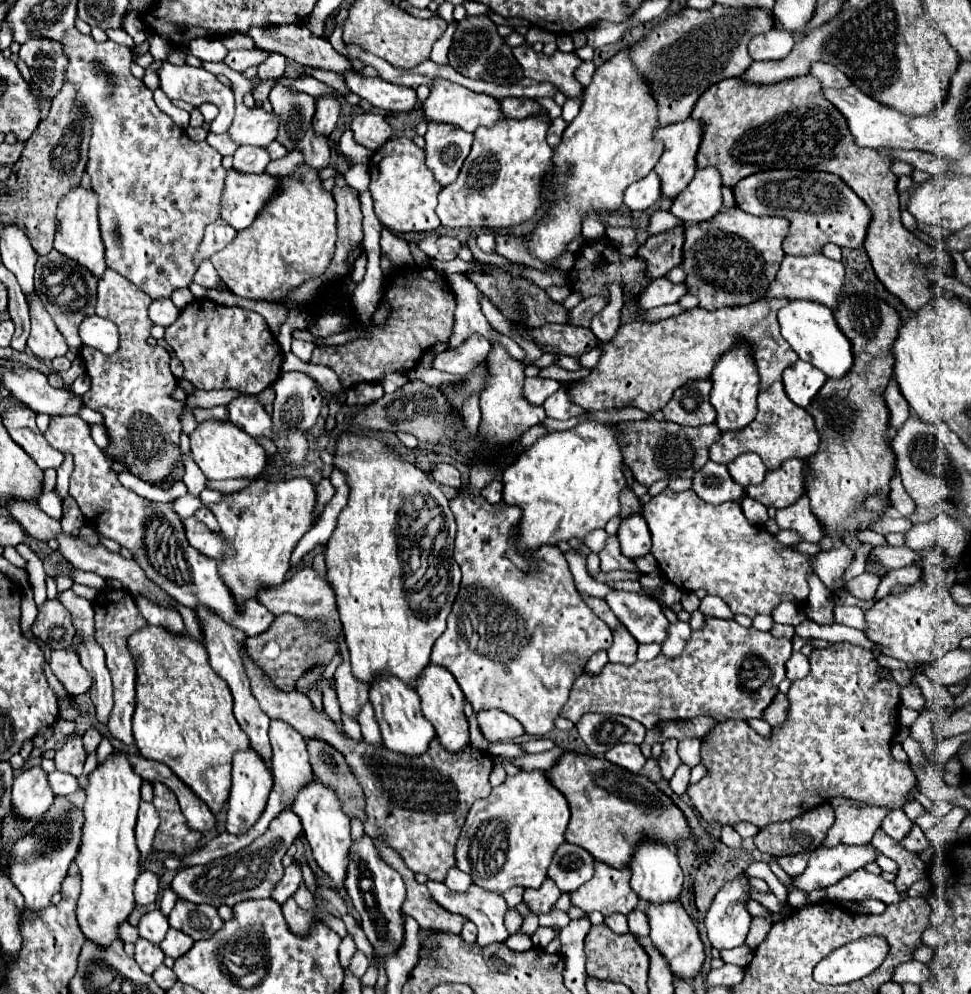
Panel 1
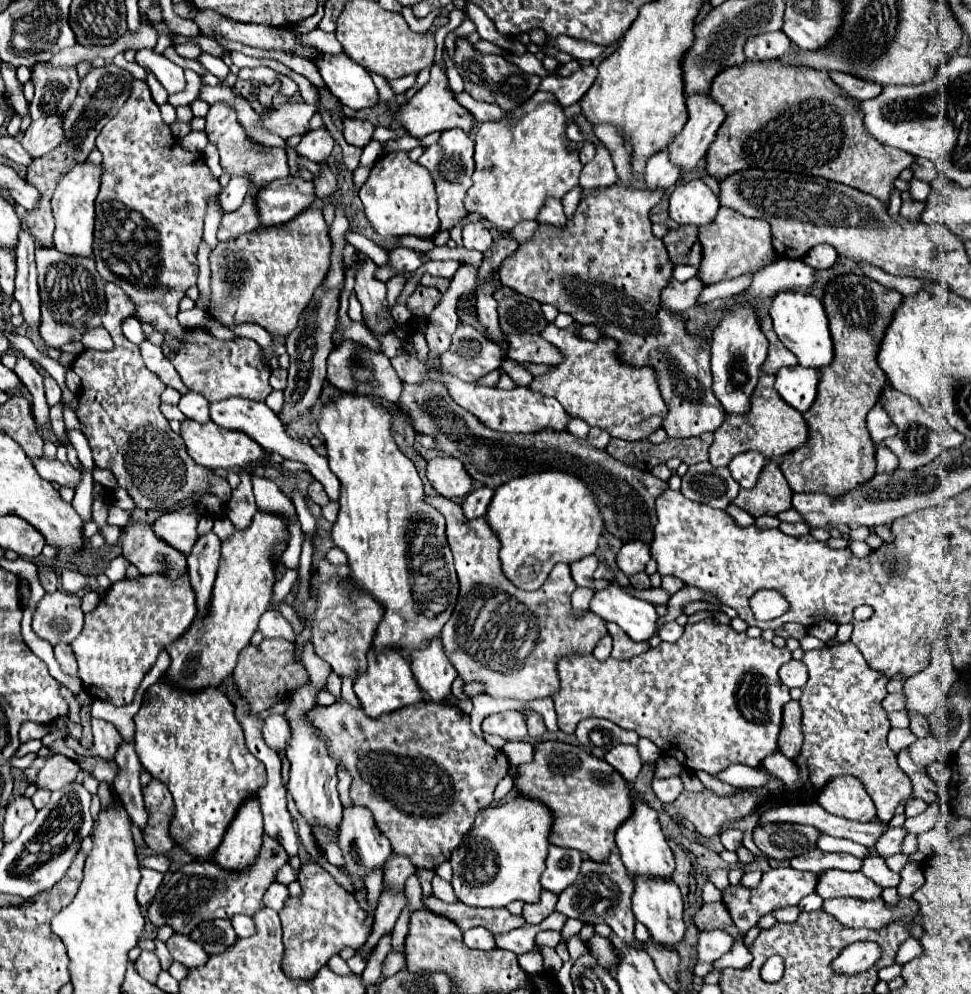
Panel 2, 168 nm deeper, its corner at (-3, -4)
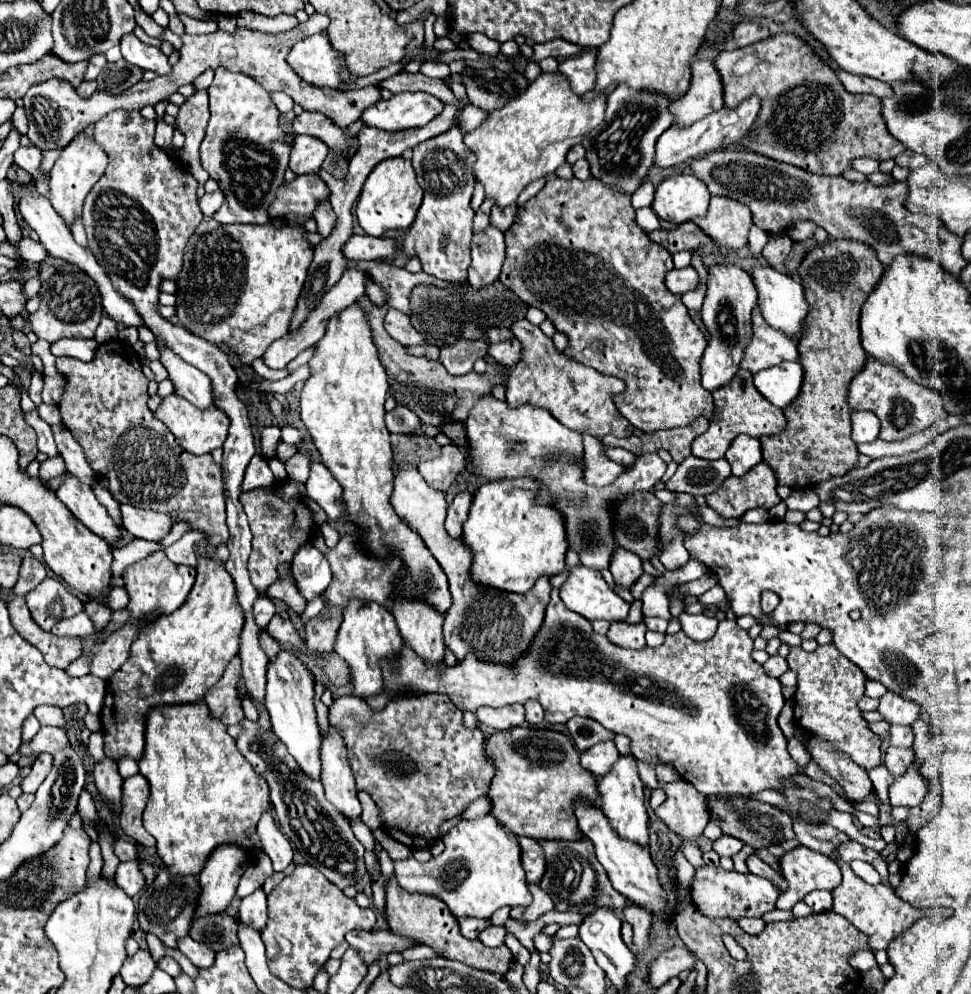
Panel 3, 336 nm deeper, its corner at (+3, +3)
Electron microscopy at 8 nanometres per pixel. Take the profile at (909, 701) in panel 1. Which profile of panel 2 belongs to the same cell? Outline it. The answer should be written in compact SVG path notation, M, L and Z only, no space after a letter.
M894 693L894 695L886 695L884 701L882 701L882 707L886 713L892 713L892 711L902 711L904 709L904 695L900 693Z

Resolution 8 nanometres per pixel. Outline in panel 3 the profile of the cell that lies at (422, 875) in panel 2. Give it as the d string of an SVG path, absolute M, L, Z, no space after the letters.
M475 917L459 918L460 933L470 940L475 940L478 934L486 929L491 923L487 919Z

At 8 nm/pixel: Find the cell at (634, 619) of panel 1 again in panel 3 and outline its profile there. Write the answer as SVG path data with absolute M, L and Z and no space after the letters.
M578 566L560 588L560 598L572 612L588 620L626 620L630 604L622 600L598 570Z

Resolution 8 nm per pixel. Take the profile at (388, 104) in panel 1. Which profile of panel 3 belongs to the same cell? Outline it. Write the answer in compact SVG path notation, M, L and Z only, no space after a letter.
M322 34L300 40L288 56L288 64L302 76L302 80L332 90L344 90L356 76L348 70L342 52L334 50L330 40Z

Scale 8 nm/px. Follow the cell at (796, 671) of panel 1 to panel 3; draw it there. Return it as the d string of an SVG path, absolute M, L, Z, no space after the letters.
M770 656L766 662L764 662L764 668L766 668L766 674L774 676L774 678L780 678L786 670L788 670L788 662L786 658L782 656Z

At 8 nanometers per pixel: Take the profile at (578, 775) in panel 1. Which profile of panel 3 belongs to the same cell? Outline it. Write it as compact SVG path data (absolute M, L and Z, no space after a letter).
M518 726L514 730L492 734L492 738L488 738L486 750L498 768L490 784L488 796L492 798L494 804L492 814L502 822L502 826L506 824L506 828L516 836L530 836L536 840L578 840L582 836L578 820L574 816L574 804L586 802L592 806L600 806L600 792L598 778L586 768L582 768L580 752L574 748L568 736L554 730Z

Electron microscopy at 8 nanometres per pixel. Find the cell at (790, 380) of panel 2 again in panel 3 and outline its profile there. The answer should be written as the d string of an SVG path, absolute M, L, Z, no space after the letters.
M782 362L754 374L754 386L758 392L778 408L792 404L802 388L804 370L800 362Z

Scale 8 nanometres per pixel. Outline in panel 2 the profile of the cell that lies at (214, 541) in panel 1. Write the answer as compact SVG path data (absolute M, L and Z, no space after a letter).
M184 505L170 513L164 513L152 523L152 531L156 531L158 539L164 539L164 543L172 543L182 553L190 553L192 545L196 543L198 527L198 511L196 507Z

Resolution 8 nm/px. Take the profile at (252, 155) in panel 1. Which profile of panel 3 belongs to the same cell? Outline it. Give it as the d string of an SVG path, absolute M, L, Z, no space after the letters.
M216 190L212 194L204 194L200 200L200 210L204 216L212 216L224 204L224 192Z

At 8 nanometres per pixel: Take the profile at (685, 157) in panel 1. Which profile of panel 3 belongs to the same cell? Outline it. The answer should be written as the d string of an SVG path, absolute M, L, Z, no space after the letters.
M710 60L692 62L692 80L688 92L682 100L670 104L670 114L674 116L674 126L686 128L696 120L702 120L724 106L722 100L722 82Z

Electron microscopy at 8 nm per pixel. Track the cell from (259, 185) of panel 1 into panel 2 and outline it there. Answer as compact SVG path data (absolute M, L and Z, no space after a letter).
M284 177L276 179L268 187L264 187L258 193L258 211L264 225L284 225L304 209L312 207L316 195L314 195L314 181L304 181L302 177Z

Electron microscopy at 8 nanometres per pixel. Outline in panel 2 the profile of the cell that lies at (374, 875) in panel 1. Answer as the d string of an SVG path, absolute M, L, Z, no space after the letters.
M356 803L344 807L344 819L340 821L338 841L340 841L340 849L344 853L344 859L346 859L346 871L358 879L364 879L364 875L376 867L384 867L386 859L392 853L392 847L390 847L388 839L378 831L378 827L372 819L372 813L366 807L360 807Z

